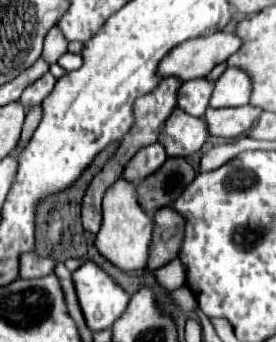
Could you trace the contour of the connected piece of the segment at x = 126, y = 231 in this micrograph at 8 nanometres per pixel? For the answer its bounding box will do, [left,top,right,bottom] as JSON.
[95,180,153,272]

